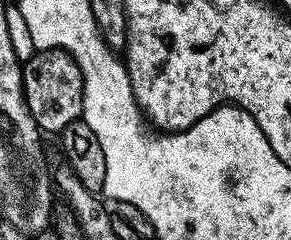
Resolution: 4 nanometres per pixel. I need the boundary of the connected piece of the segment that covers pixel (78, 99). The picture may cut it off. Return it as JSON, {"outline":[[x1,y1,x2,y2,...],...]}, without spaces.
{"outline":[[40,50,22,67,23,97,40,131,63,130,83,116,83,73,66,50]]}

